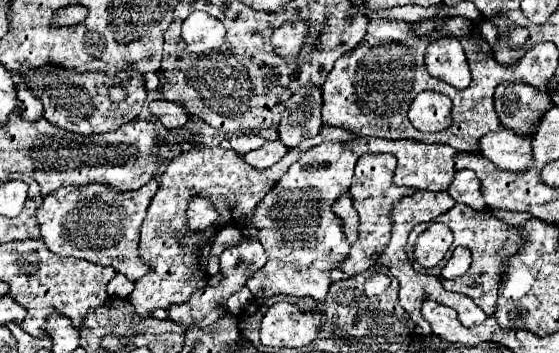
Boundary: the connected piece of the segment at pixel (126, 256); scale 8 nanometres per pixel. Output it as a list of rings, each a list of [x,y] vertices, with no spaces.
[[[152,179],[148,185],[120,193],[104,183],[90,183],[80,187],[60,187],[44,197],[42,207],[36,211],[44,245],[62,257],[78,257],[98,265],[110,265],[116,273],[136,281],[148,273],[148,267],[138,257],[140,225],[146,209],[158,191],[158,183]]]

